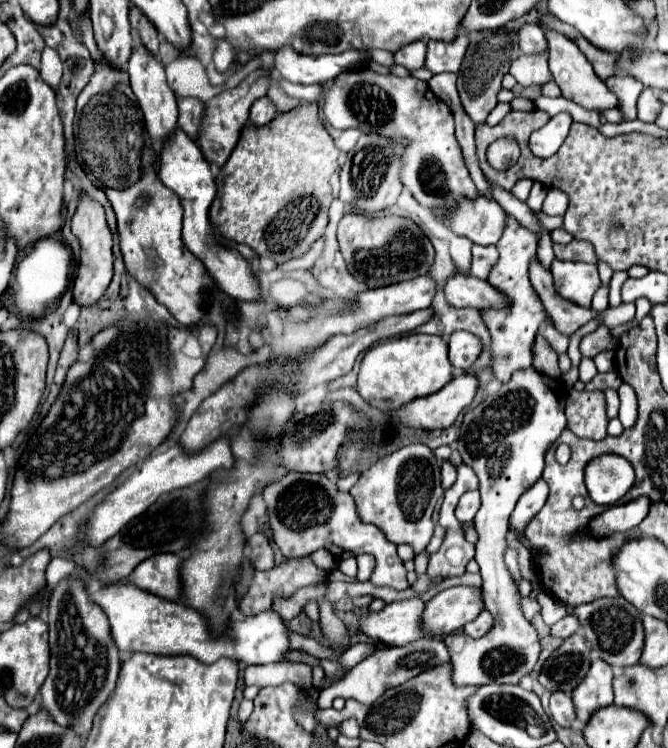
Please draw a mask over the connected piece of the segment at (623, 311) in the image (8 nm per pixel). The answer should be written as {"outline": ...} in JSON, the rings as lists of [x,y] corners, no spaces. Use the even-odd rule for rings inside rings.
{"outline":[[[622,303],[618,307],[610,307],[602,313],[602,321],[608,325],[608,327],[618,327],[618,325],[626,325],[632,321],[632,315],[636,311],[636,305],[634,303]]]}

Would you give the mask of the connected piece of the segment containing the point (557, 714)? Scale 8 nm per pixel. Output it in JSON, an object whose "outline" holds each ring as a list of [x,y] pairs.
{"outline":[[[554,691],[552,697],[550,697],[550,713],[552,713],[552,719],[560,727],[570,727],[572,721],[576,719],[570,695],[566,695],[562,691]]]}

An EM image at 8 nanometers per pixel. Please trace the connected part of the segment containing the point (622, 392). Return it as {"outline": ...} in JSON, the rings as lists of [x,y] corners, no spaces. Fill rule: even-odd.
{"outline":[[[620,385],[618,389],[618,397],[620,397],[620,415],[618,419],[622,421],[622,425],[626,429],[634,427],[636,425],[636,395],[632,393],[632,387],[630,385]]]}

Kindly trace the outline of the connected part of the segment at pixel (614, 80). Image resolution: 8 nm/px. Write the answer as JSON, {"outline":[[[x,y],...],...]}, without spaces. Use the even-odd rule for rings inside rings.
{"outline":[[[612,75],[606,79],[606,85],[608,89],[612,89],[612,93],[620,97],[620,111],[624,113],[626,121],[636,119],[636,99],[644,85],[640,85],[640,81],[630,75]]]}

